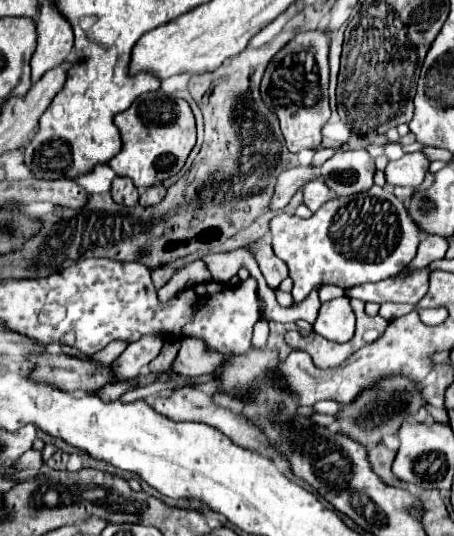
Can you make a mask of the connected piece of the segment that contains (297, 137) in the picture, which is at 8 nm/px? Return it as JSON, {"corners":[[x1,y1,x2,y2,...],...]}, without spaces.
{"corners":[[301,31,293,41,289,41,267,65,267,71,261,81,263,103,279,117,281,131,291,153,301,149,319,149,323,135,321,127,329,121,329,53,331,37,325,31]]}

